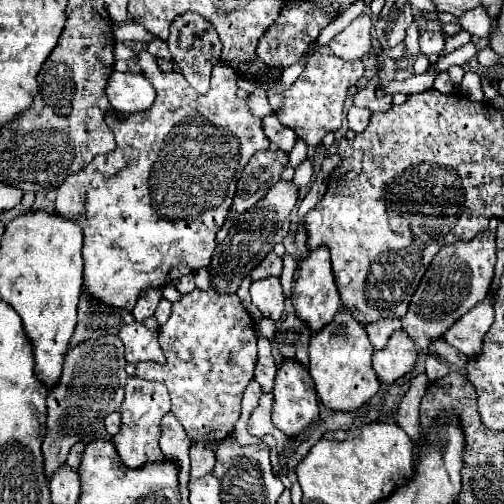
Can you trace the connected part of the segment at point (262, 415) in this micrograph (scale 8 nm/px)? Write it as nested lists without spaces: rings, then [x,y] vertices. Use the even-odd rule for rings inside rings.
[[[266,392],[262,394],[260,402],[258,402],[258,408],[252,412],[250,420],[247,423],[248,432],[258,438],[268,434],[276,438],[276,454],[282,454],[286,452],[286,440],[290,440],[290,436],[286,436],[284,432],[280,432],[272,420],[270,420],[270,412],[272,412],[272,404],[274,404],[274,396],[272,392]]]

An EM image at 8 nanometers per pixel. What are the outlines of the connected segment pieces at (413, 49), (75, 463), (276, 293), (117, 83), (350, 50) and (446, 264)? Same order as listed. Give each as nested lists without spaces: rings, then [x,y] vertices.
[[[414,22],[410,28],[408,28],[408,34],[406,34],[406,46],[408,46],[408,52],[406,56],[414,56],[418,54],[418,24]]]
[[[78,442],[78,444],[74,444],[74,448],[70,450],[70,454],[68,454],[68,464],[70,464],[72,468],[78,468],[78,466],[80,466],[80,458],[82,458],[84,448],[86,448],[86,442]]]
[[[268,276],[262,280],[254,280],[250,286],[250,296],[254,306],[272,320],[280,320],[284,312],[284,294],[278,276]]]
[[[114,70],[106,84],[110,104],[118,112],[142,112],[148,110],[156,98],[154,88],[142,74],[126,74]]]
[[[360,14],[348,28],[336,34],[328,46],[342,60],[356,60],[374,52],[372,48],[372,20],[368,14]]]
[[[490,230],[480,232],[472,242],[458,242],[444,246],[426,270],[418,290],[412,296],[406,316],[402,316],[402,330],[414,340],[420,350],[426,350],[434,340],[462,318],[470,308],[482,302],[494,278],[496,240]]]

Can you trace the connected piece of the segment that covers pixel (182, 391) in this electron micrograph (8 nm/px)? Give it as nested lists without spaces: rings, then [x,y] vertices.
[[[214,288],[192,290],[172,306],[172,314],[164,326],[160,326],[160,348],[166,356],[164,364],[146,360],[136,366],[136,376],[144,380],[158,380],[170,390],[172,412],[186,428],[192,442],[220,442],[232,434],[236,420],[240,418],[240,402],[246,384],[252,380],[256,366],[256,328],[254,320],[242,306],[236,294],[220,296]]]

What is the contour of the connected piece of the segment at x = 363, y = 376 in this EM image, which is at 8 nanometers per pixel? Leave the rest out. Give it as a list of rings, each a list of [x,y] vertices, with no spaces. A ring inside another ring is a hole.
[[[340,308],[338,316],[322,332],[314,332],[310,338],[310,376],[316,384],[316,394],[326,408],[332,410],[358,410],[364,402],[368,402],[378,390],[380,380],[372,368],[372,344],[366,336],[364,324],[358,324],[352,318],[348,308]]]

